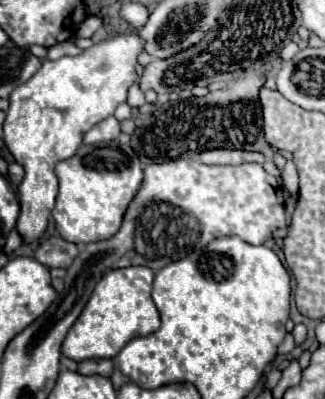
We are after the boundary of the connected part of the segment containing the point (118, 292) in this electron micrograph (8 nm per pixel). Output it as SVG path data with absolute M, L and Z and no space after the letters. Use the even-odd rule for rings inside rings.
M126 267L108 271L96 285L82 315L68 331L62 343L62 355L74 361L98 357L112 359L128 341L154 333L160 327L160 315L150 297L152 281L154 271L150 267Z

